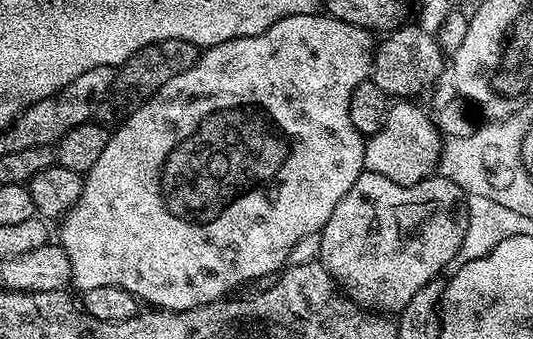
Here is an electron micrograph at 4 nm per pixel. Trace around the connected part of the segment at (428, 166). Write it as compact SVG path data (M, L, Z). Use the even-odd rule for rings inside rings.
M399 99L392 102L385 127L364 144L363 165L366 172L383 175L399 186L415 185L434 174L438 168L443 137L434 120L415 104Z

